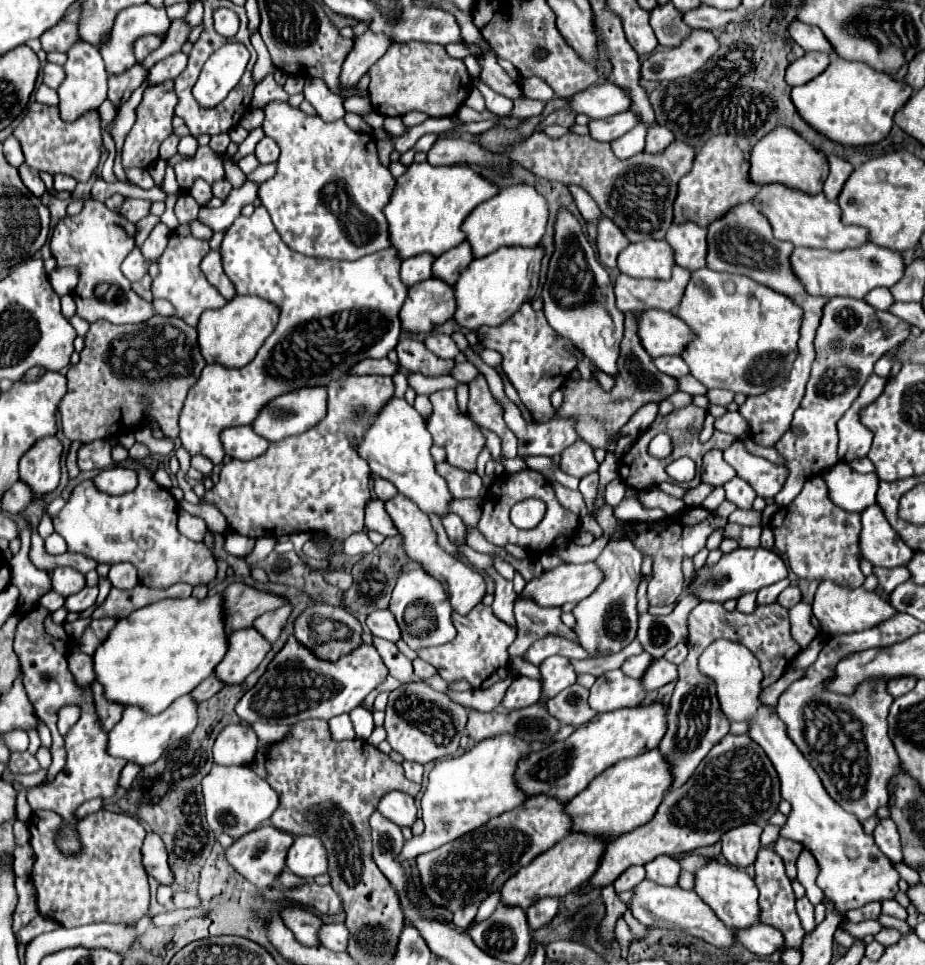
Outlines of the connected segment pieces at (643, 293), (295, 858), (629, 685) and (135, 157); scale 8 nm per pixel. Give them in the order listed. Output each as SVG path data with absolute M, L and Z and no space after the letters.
M674 265L672 277L668 281L662 279L634 279L628 275L618 275L616 285L614 285L614 293L616 293L616 305L620 311L644 311L644 309L662 309L662 311L672 311L680 305L680 299L684 295L686 283L690 281L690 271L686 271L684 267Z
M312 835L296 837L288 851L286 867L304 879L314 879L316 875L326 873L328 861L326 861L326 849L322 847L322 841Z
M620 669L600 675L590 689L588 705L596 713L608 713L622 707L636 707L644 699L644 687L640 679L626 677Z
M166 81L166 83L156 85L156 87L148 87L144 91L144 99L136 109L136 115L138 115L136 125L132 127L132 131L128 133L128 137L124 141L124 149L122 149L124 169L130 169L130 167L148 169L158 159L160 143L172 133L172 117L174 117L176 103L178 103L178 97L174 93L174 83L172 81Z

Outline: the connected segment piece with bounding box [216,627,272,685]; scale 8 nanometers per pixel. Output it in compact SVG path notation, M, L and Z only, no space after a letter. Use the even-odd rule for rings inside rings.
M254 627L234 631L230 635L228 653L216 667L216 675L226 685L242 683L250 673L256 671L256 667L262 663L270 647L272 645Z

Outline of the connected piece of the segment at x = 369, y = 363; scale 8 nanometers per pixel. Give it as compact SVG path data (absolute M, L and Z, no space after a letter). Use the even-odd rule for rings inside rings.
M362 359L350 371L350 375L392 375L396 373L396 365L384 359Z

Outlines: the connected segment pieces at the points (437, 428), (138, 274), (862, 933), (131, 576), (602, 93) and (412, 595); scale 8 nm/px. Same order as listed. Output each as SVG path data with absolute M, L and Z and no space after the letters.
M442 389L430 395L430 403L432 403L432 415L426 421L426 429L430 431L434 445L444 447L446 451L446 461L452 467L458 467L462 471L476 471L476 459L482 453L484 445L486 445L486 437L482 435L480 427L462 411L458 411L456 405L456 391L454 389Z
M134 249L122 263L122 273L130 281L140 281L146 275L146 271L148 271L148 265L146 265L140 249Z
M848 919L838 925L838 929L848 931L852 937L866 937L866 935L876 935L882 925L878 921L862 921L862 923L850 923Z
M116 563L112 565L110 573L108 573L112 585L116 589L132 589L138 585L138 577L136 577L136 567L132 563Z
M614 83L592 85L586 91L574 93L574 97L566 97L566 101L572 111L584 113L590 119L606 119L630 107L630 97Z
M422 567L408 569L398 577L398 583L392 591L390 599L390 611L396 615L398 627L402 631L402 639L408 643L410 649L430 647L430 645L442 645L454 639L456 629L452 625L450 613L450 601L446 591L442 589L442 583L438 583L432 575L428 575Z

